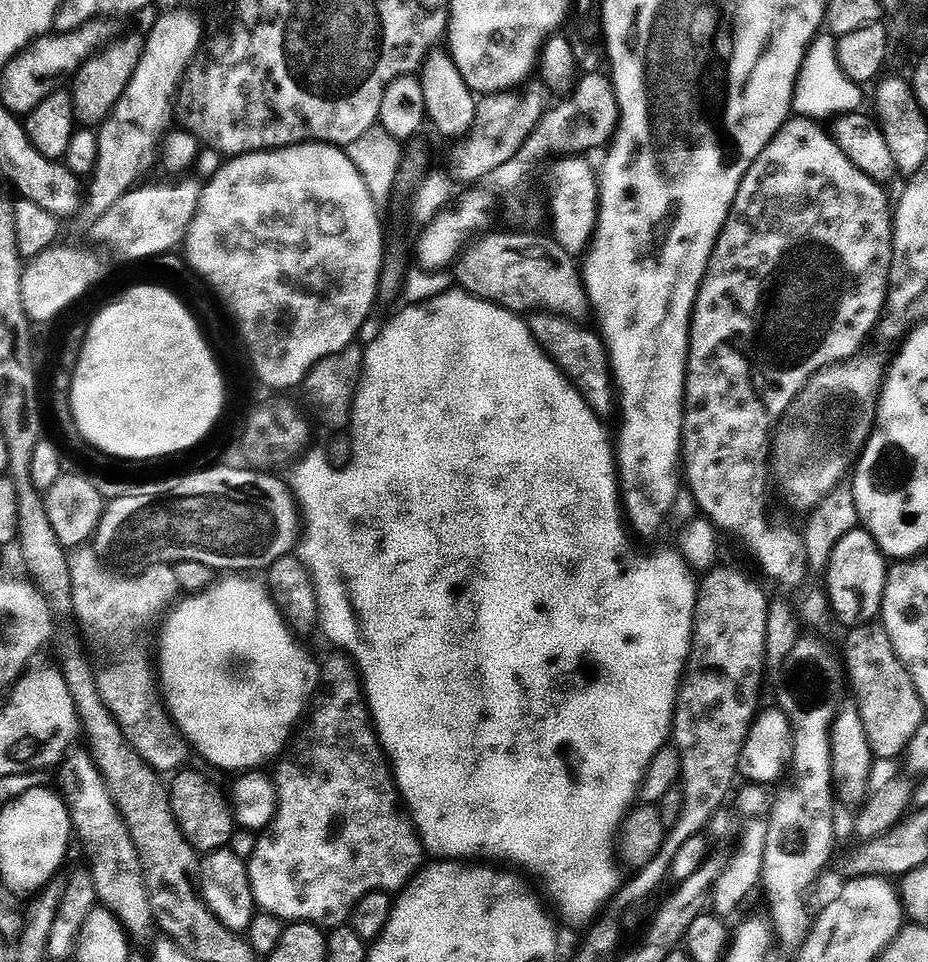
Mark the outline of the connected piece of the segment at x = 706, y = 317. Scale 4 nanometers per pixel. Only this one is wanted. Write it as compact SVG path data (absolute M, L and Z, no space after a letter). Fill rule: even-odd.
M789 118L785 122L742 178L724 229L716 240L692 311L692 328L688 332L688 373L684 379L686 392L694 392L694 388L700 388L700 382L726 382L724 392L718 390L707 393L707 404L711 400L716 400L716 404L724 404L724 396L728 396L728 384L732 384L732 396L744 396L740 404L752 404L752 408L758 410L762 410L762 404L756 404L756 396L752 396L752 392L740 392L736 384L744 384L744 388L756 388L762 401L769 398L784 400L784 396L776 396L776 392L792 392L792 388L796 388L796 384L800 384L800 380L804 380L808 372L814 375L830 364L837 364L857 355L864 339L875 328L880 311L886 307L892 224L890 206L888 208L882 190L884 188L860 170L846 154L840 152L833 137L827 131L824 133L819 126L821 125L815 119L809 118Z

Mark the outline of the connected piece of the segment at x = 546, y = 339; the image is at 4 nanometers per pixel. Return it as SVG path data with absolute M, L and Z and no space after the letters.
M536 314L527 321L532 337L540 343L540 347L555 362L557 368L568 377L571 384L582 394L584 401L591 406L597 417L605 418L618 404L618 392L614 387L612 361L607 347L595 331L590 332L579 323L551 314Z

